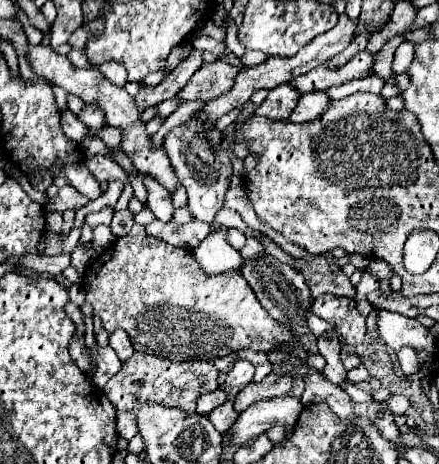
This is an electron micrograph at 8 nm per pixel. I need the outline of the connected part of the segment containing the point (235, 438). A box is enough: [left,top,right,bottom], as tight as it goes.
[224,397,302,445]

